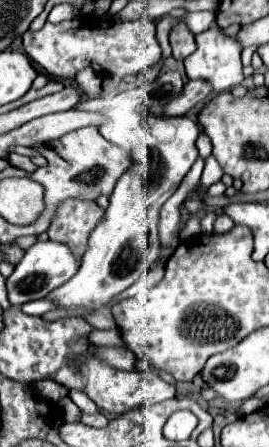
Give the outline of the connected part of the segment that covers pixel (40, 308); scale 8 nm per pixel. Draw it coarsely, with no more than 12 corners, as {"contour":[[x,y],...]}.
{"contour":[[45,299],[25,303],[21,309],[27,315],[45,315],[53,305]]}

